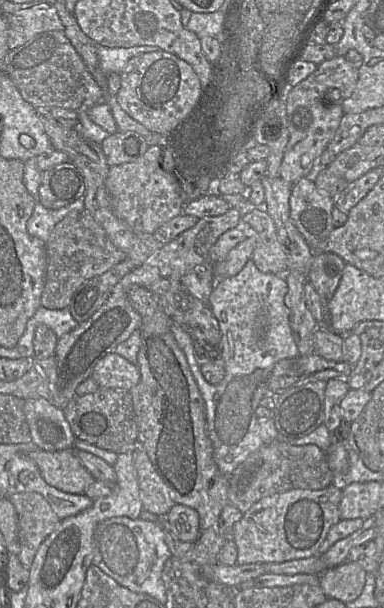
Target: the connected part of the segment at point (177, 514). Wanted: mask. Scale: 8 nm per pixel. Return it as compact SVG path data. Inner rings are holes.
M174 504L163 517L162 527L165 532L169 531L181 542L194 543L199 531L199 517L196 510L184 505Z

